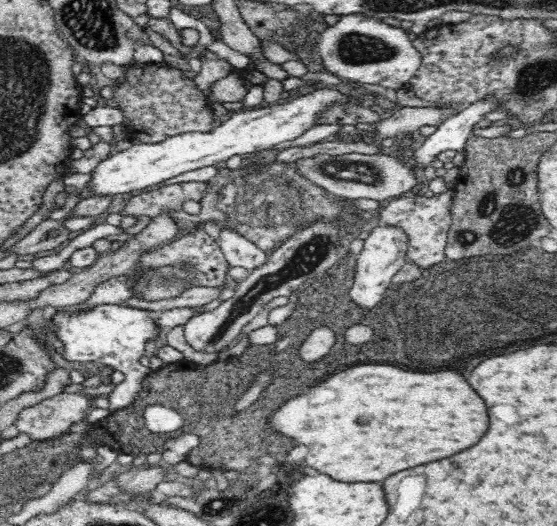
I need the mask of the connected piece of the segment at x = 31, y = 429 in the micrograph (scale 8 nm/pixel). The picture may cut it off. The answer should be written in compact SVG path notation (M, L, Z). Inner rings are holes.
M61 392L49 399L44 399L24 408L17 417L16 426L20 432L26 432L31 436L33 441L54 440L65 432L70 432L72 426L86 418L84 412L88 410L88 398L82 393L66 393Z

